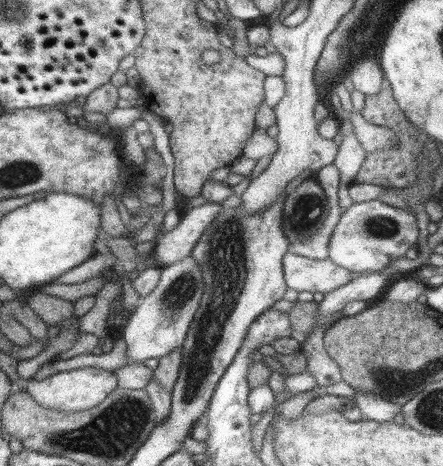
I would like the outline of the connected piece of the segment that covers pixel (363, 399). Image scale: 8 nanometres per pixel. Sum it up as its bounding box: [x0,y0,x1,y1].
[352,389,401,422]

